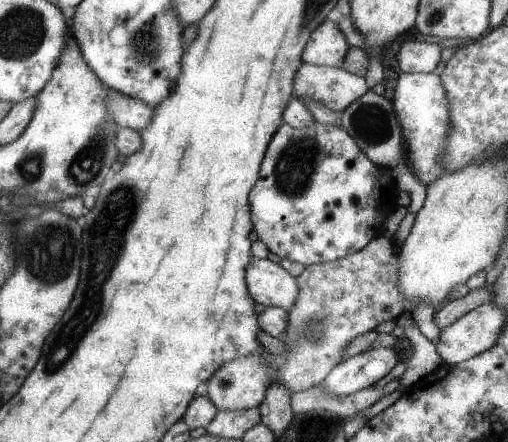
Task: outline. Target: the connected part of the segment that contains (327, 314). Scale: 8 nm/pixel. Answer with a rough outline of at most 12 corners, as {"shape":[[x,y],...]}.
{"shape":[[384,235],[296,276],[283,353],[207,380],[218,411],[257,407],[273,381],[322,382],[356,336],[408,310]]}

